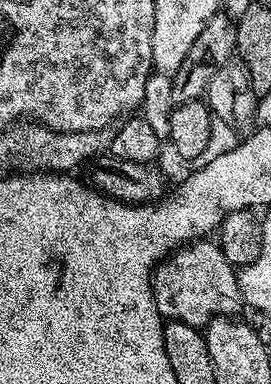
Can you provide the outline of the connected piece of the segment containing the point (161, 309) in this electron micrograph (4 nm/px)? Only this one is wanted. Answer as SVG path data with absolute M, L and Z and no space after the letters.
M196 240L167 255L156 265L151 275L151 291L157 304L157 312L164 320L184 322L190 326L206 328L215 318L238 315L239 306L244 305L242 292L239 291L236 267L225 260L225 252L221 252L218 241Z

